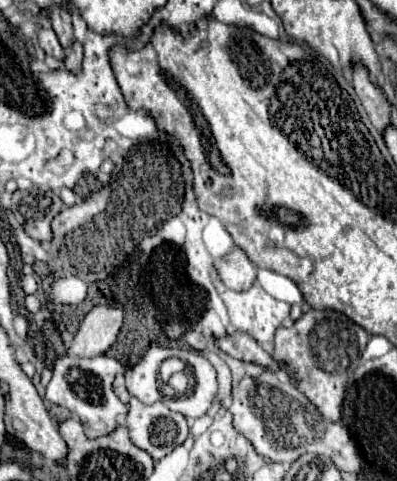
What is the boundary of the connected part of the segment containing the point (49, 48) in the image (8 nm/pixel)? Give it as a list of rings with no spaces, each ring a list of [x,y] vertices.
[[[40,27],[40,31],[38,31],[38,43],[40,43],[40,47],[48,55],[54,55],[56,59],[64,59],[64,49],[60,47],[60,43],[58,43],[56,33],[54,33],[52,27]]]

